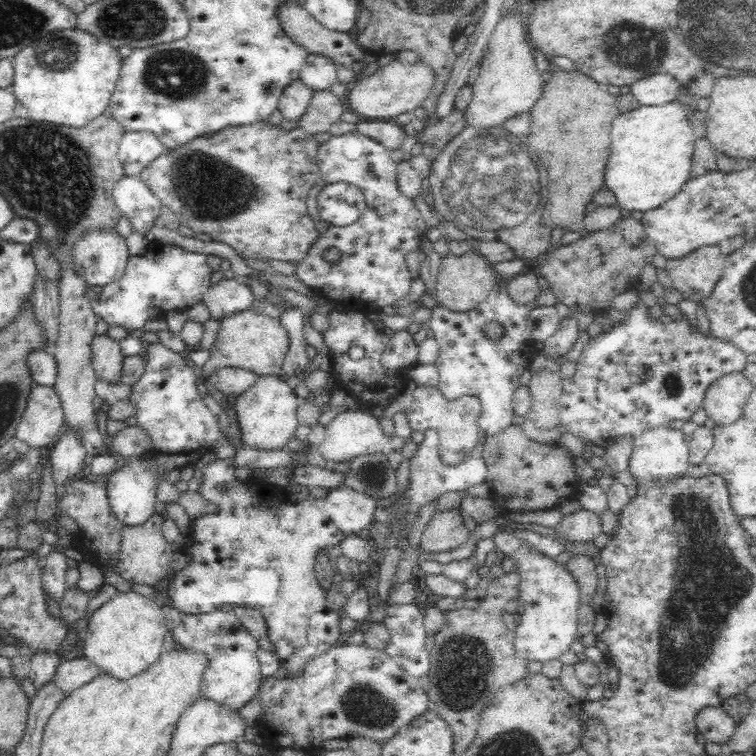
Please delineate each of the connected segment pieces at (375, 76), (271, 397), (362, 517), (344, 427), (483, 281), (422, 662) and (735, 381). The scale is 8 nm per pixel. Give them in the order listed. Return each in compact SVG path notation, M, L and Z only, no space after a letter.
M396 59L388 66L379 67L367 77L357 77L350 85L346 105L348 109L364 118L388 118L404 112L413 112L429 96L436 73L419 61L415 65L402 64Z
M263 376L257 386L241 394L232 407L238 417L242 444L248 448L262 450L279 449L286 446L299 426L297 422L299 404L300 400L294 395L294 390L288 386L286 379Z
M346 487L330 488L323 499L331 521L345 534L358 534L373 523L373 512L378 506L373 498Z
M363 407L344 411L327 425L327 433L316 446L317 450L334 462L344 462L366 453L385 452L389 448L389 437L382 433L379 420Z
M470 248L464 254L454 255L449 252L441 256L441 265L436 284L436 300L438 305L456 312L468 312L480 302L484 302L489 292L496 286L496 271L484 256Z
M423 604L390 605L383 624L392 633L385 651L400 664L406 672L417 679L428 675L431 667L429 652L426 651L426 637Z
M742 372L725 375L708 388L702 407L716 426L735 424L743 418L748 395L754 388Z

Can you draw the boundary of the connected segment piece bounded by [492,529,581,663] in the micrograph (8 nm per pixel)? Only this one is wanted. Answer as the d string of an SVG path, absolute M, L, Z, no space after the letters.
M496 530L492 536L495 544L495 549L504 553L503 555L513 556L515 562L518 562L518 573L522 577L520 582L520 599L523 601L524 612L521 613L520 624L516 625L516 630L513 635L514 650L516 654L527 660L527 662L548 662L553 658L560 658L562 654L566 654L570 650L572 643L577 640L577 626L578 626L578 609L580 608L579 588L576 584L575 578L562 565L556 565L553 558L546 557L536 553L530 545L526 547L523 539L518 539L512 535L510 531Z

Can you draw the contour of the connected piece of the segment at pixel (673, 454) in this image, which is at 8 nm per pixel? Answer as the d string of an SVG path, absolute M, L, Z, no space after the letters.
M654 428L635 438L627 470L637 482L657 482L680 479L692 465L689 462L689 448L684 441L682 429Z

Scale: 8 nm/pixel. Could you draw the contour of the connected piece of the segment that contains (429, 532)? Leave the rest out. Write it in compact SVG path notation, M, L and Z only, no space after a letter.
M460 506L436 511L422 528L421 548L430 552L444 552L464 544L469 535L462 516Z

